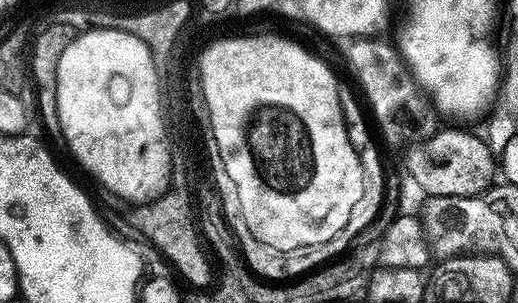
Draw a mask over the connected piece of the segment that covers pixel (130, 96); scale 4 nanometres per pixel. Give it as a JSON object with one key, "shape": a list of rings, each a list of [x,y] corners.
{"shape":[[[96,29],[81,31],[76,39],[66,46],[66,54],[62,54],[62,62],[58,62],[58,82],[56,83],[56,97],[58,98],[58,118],[62,122],[64,131],[63,143],[72,147],[72,152],[113,192],[124,200],[132,200],[133,205],[147,204],[149,200],[156,200],[163,192],[168,191],[172,183],[171,150],[168,134],[165,131],[164,114],[162,111],[162,91],[160,80],[156,76],[154,58],[150,50],[134,34],[120,32],[118,29]]]}

